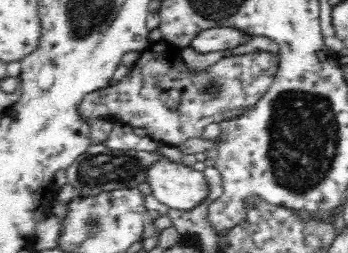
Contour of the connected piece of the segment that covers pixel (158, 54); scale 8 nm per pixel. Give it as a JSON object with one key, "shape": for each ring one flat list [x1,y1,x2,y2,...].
{"shape":[[161,39,141,53,140,61,120,82,87,94,78,107,83,121,112,118,118,124,144,128,160,144,178,146,189,138,201,138,210,124,218,124,254,105,272,85,280,65,279,53,256,51,220,59,203,72,191,72,180,55,180,47]]}

